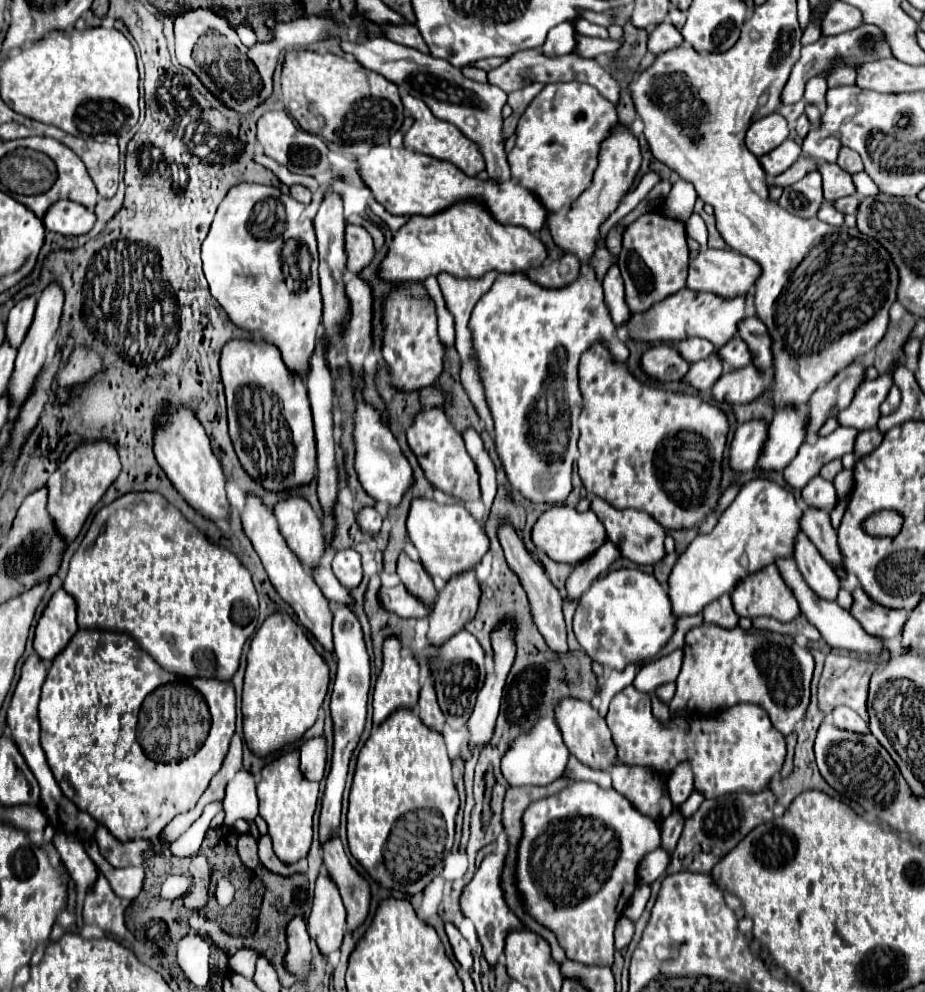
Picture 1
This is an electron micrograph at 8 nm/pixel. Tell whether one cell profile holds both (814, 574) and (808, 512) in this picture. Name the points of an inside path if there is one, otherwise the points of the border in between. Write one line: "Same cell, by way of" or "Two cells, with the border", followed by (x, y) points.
Two cells, with the border (800, 530), (811, 539), (815, 547), (819, 549), (819, 553), (833, 565)

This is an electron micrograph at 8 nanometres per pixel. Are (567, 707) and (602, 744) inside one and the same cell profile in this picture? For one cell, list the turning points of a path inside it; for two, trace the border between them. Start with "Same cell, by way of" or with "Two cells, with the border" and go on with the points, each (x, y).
Same cell, by way of (580, 723)

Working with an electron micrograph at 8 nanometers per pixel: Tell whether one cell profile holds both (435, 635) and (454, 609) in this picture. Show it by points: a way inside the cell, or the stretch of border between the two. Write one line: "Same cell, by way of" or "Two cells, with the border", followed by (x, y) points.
Same cell, by way of (455, 617)

